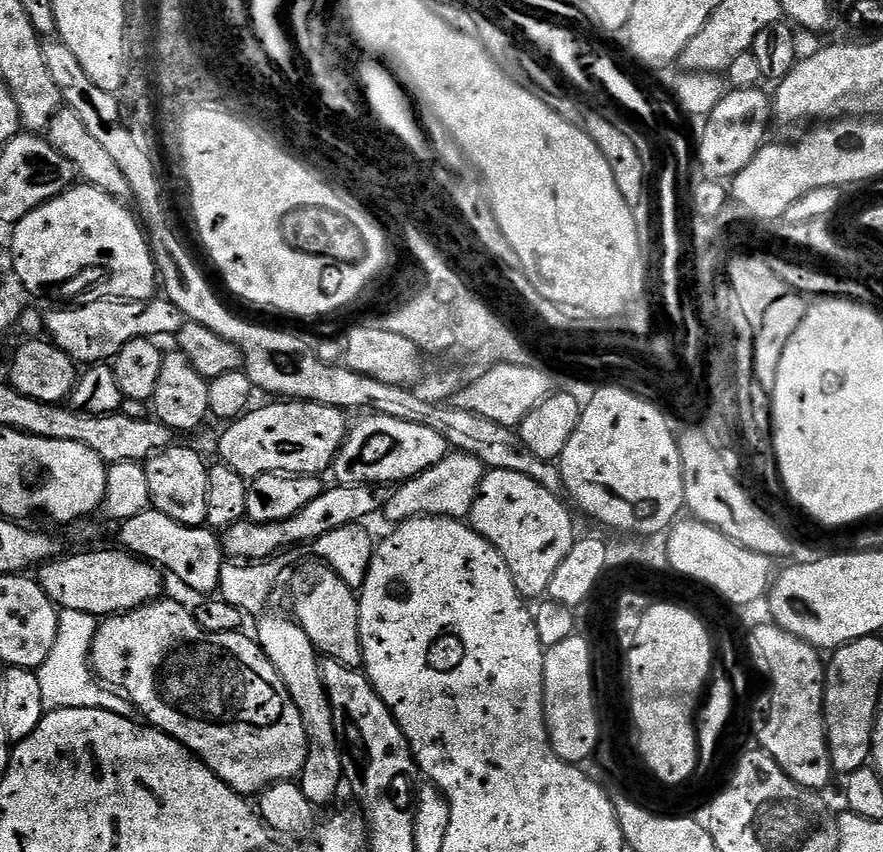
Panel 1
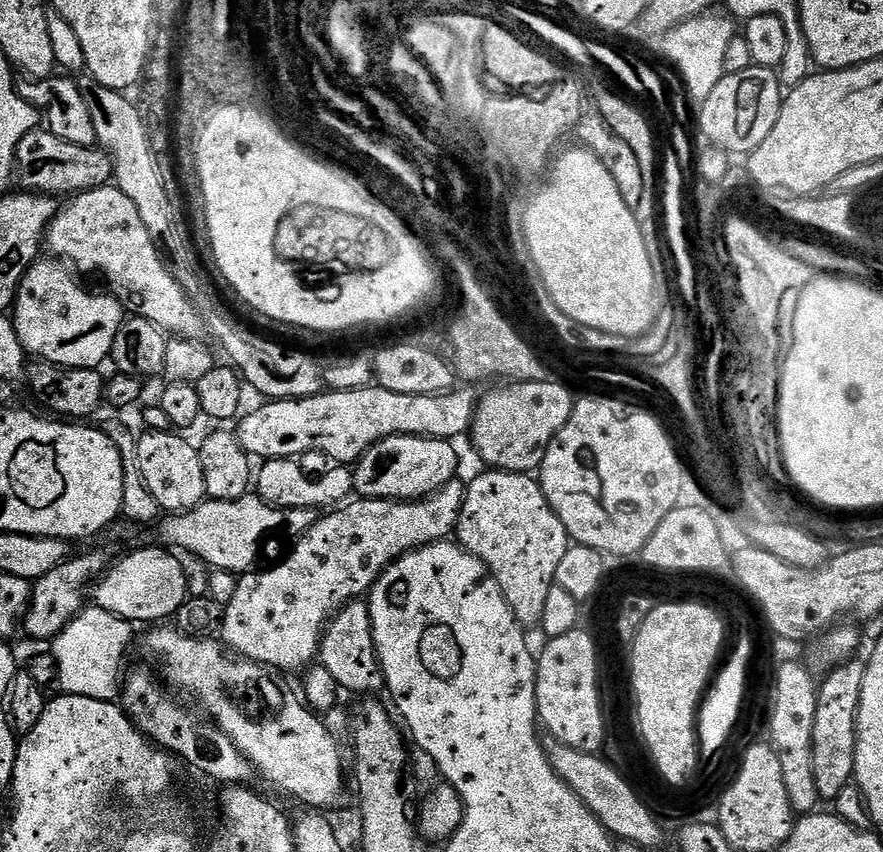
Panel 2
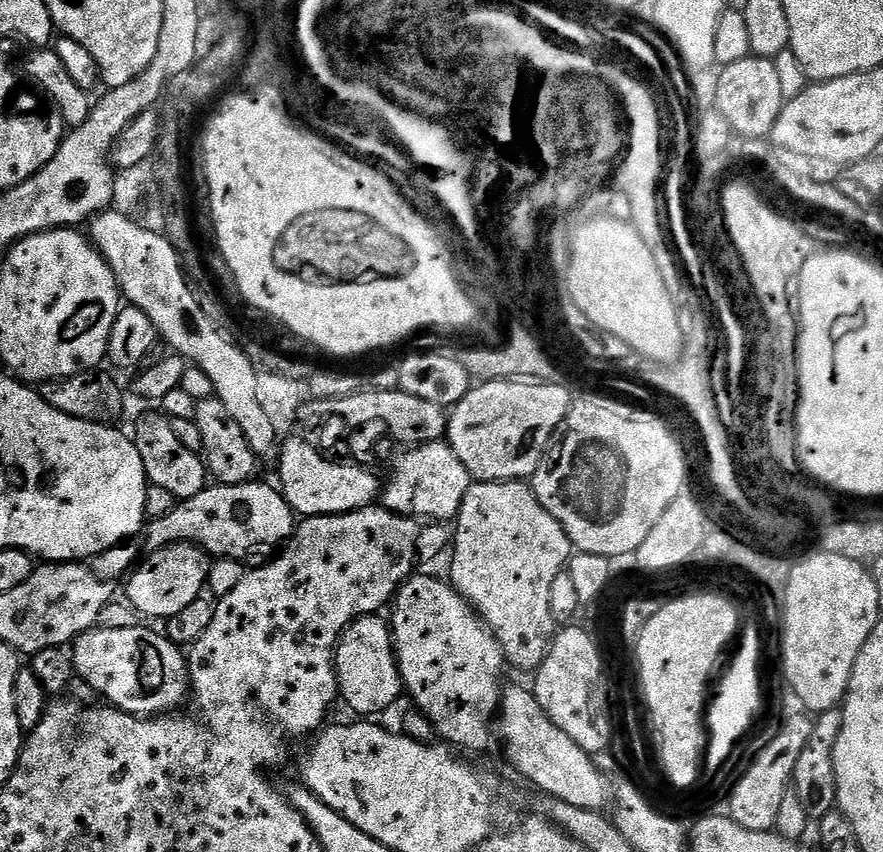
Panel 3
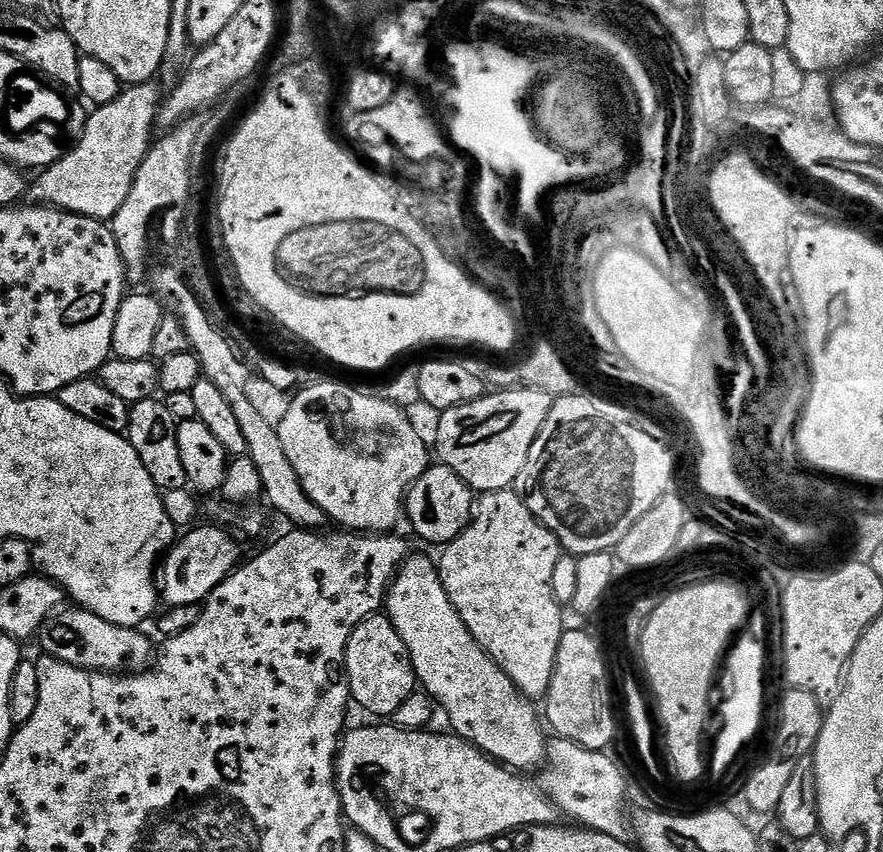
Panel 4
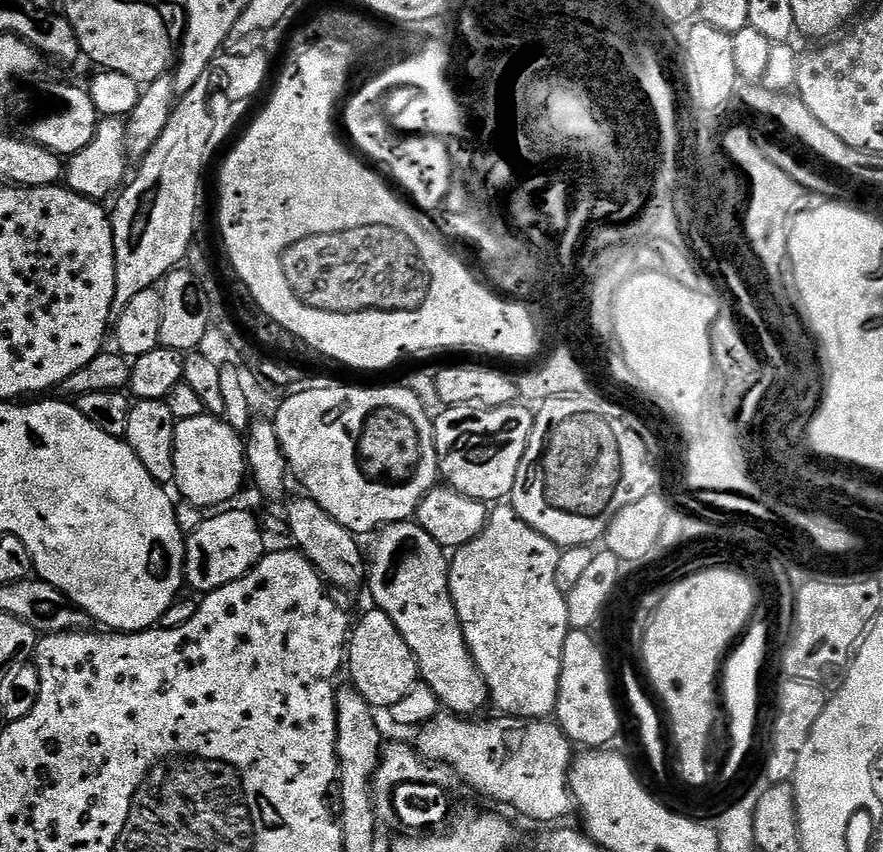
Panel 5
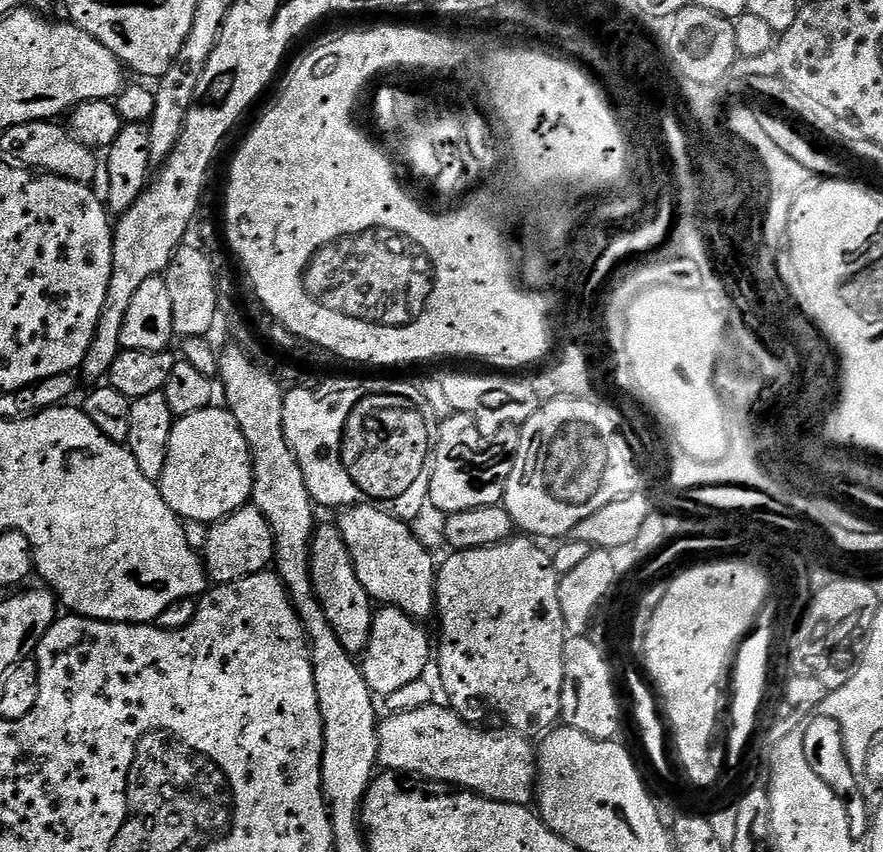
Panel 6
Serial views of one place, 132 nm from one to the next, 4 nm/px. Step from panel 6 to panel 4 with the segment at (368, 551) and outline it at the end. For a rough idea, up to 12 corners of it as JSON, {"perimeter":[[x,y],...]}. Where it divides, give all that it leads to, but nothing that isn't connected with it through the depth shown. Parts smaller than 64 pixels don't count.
{"perimeter":[[409,555],[386,597],[451,731],[513,770],[546,760],[537,705]]}

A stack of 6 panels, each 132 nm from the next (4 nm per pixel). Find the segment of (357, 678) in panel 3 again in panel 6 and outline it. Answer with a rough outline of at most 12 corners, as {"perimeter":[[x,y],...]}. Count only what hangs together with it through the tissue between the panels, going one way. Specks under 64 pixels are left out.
{"perimeter":[[384,606],[359,661],[380,698],[421,679],[425,625]]}

